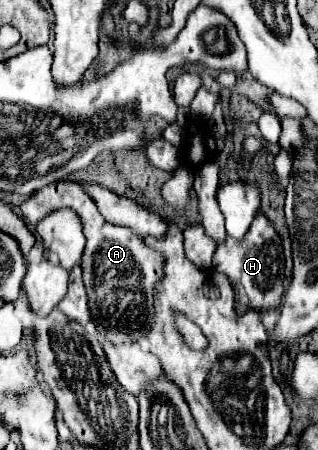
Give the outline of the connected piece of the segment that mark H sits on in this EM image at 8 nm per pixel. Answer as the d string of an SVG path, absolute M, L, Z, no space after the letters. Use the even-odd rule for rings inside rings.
M257 213L243 241L227 237L225 243L217 245L217 251L213 255L213 269L225 273L231 279L231 285L235 289L235 311L271 311L281 305L281 297L285 291L283 249L273 223L263 213Z

